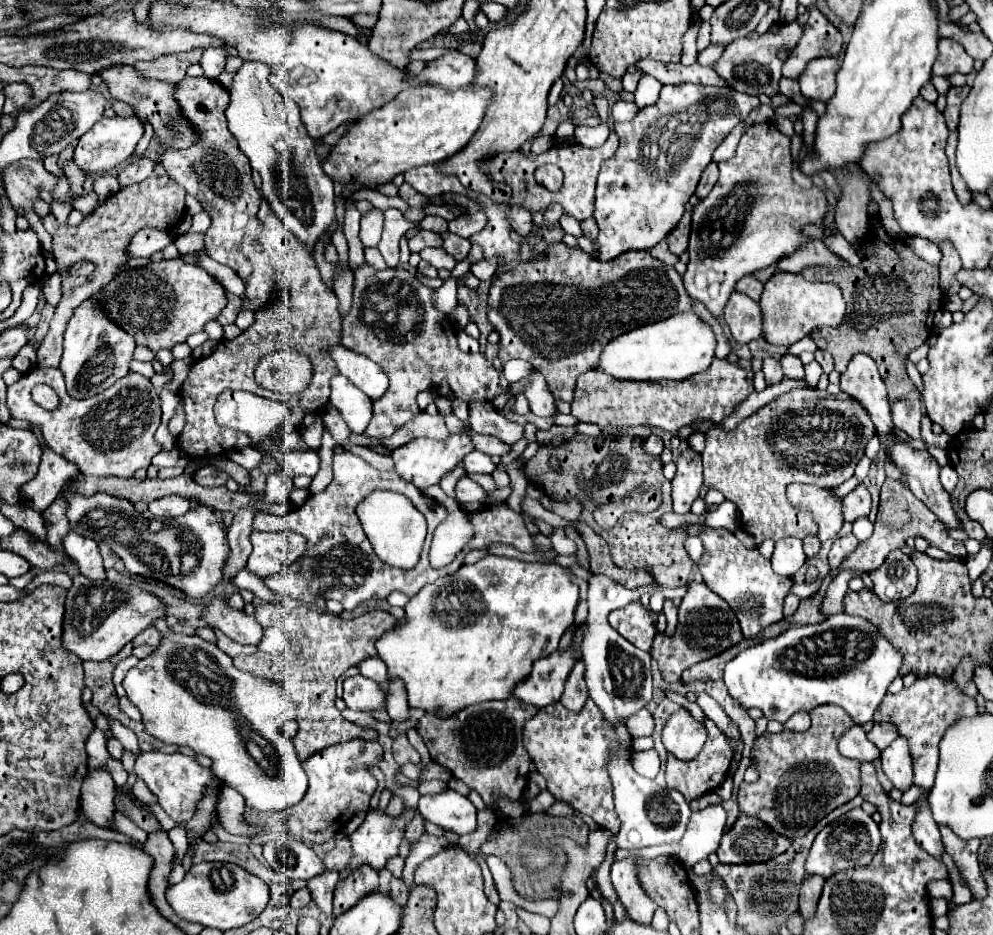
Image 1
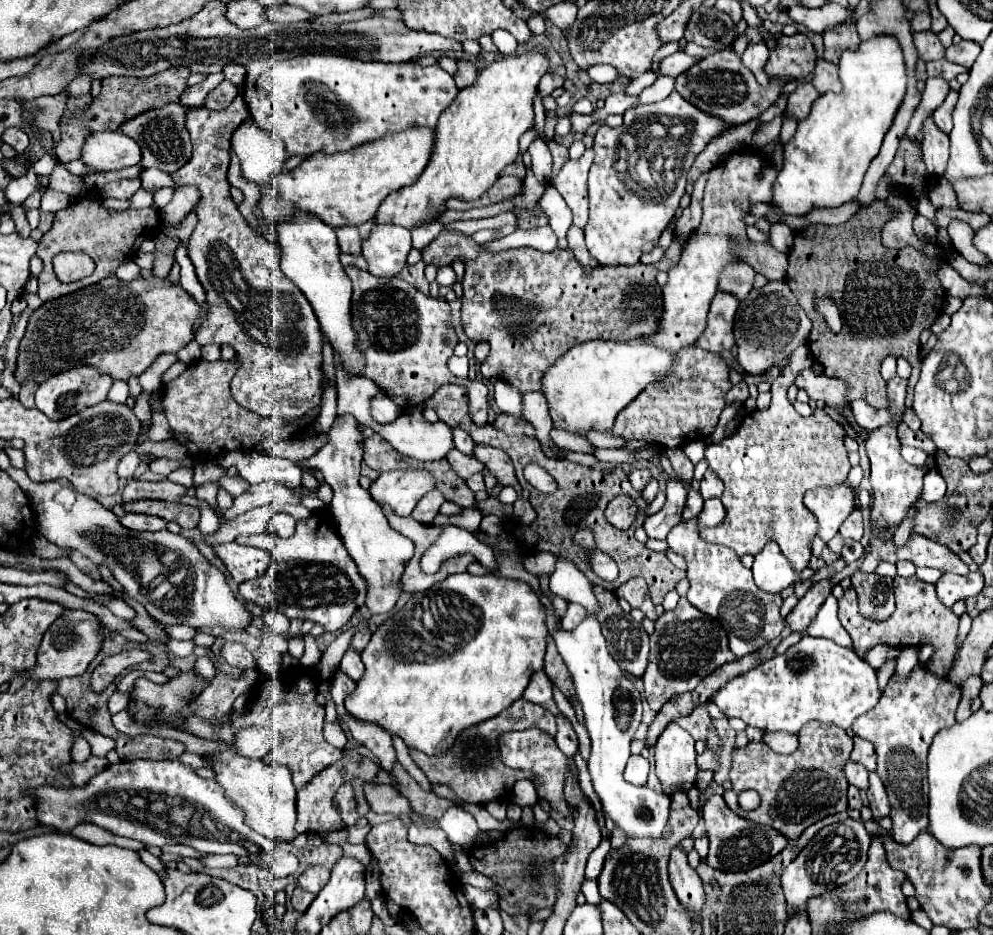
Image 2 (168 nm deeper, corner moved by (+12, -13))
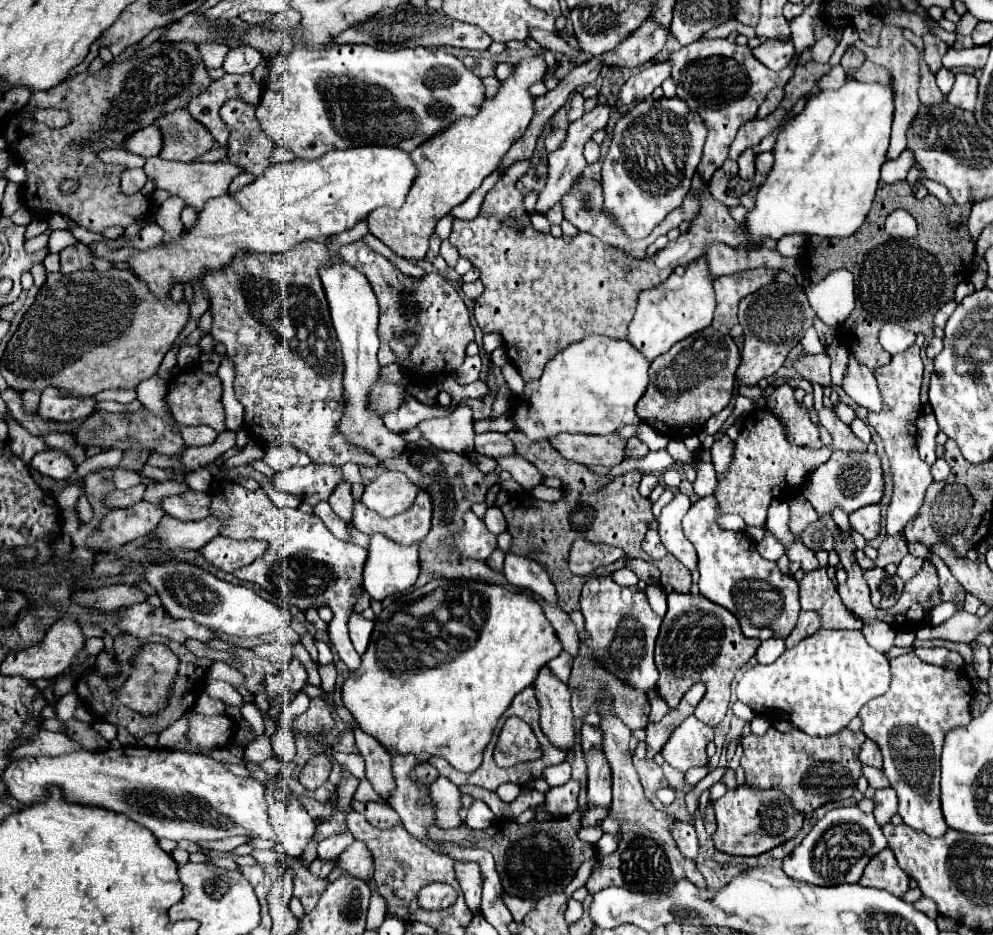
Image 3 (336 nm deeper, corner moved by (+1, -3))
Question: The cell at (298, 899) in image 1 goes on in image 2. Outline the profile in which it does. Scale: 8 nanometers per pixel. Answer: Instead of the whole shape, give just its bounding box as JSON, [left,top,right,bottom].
[291,885,315,911]

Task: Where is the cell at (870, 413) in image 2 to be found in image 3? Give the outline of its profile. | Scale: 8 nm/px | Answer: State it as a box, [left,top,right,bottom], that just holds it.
[842,355,882,413]

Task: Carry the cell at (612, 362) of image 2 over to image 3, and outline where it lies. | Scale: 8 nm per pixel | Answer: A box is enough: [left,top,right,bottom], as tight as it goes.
[512,333,650,441]

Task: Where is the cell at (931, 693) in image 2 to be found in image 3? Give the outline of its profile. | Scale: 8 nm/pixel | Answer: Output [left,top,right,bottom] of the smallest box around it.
[858,655,974,837]

